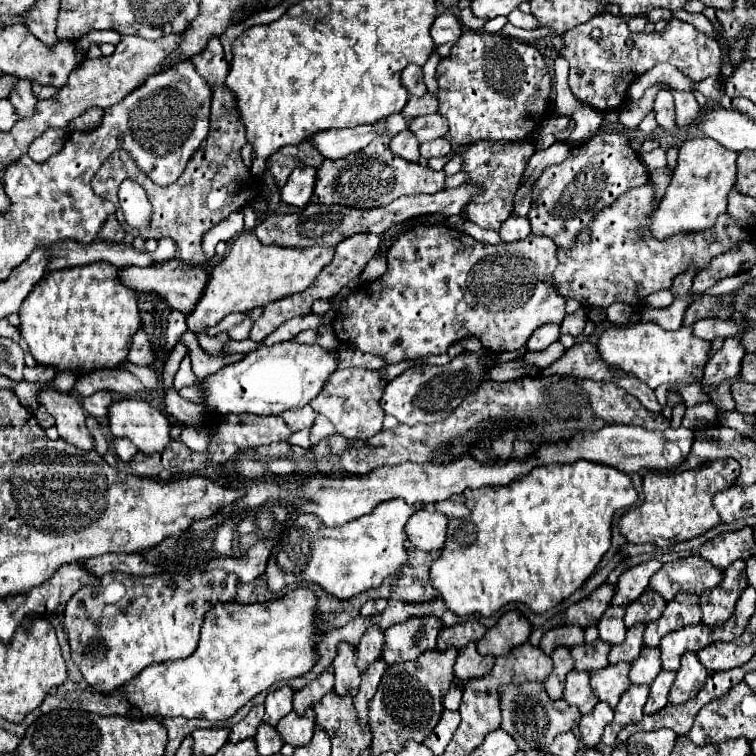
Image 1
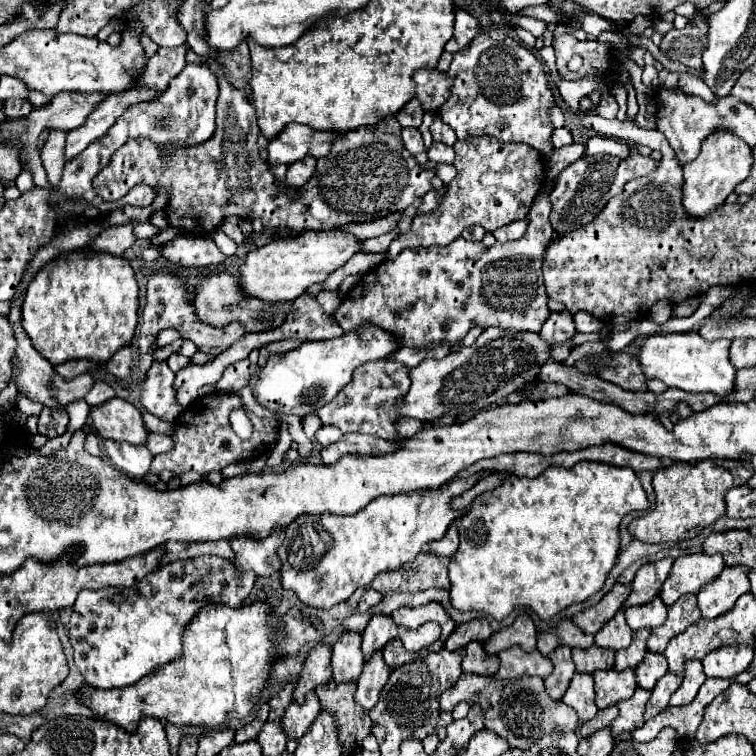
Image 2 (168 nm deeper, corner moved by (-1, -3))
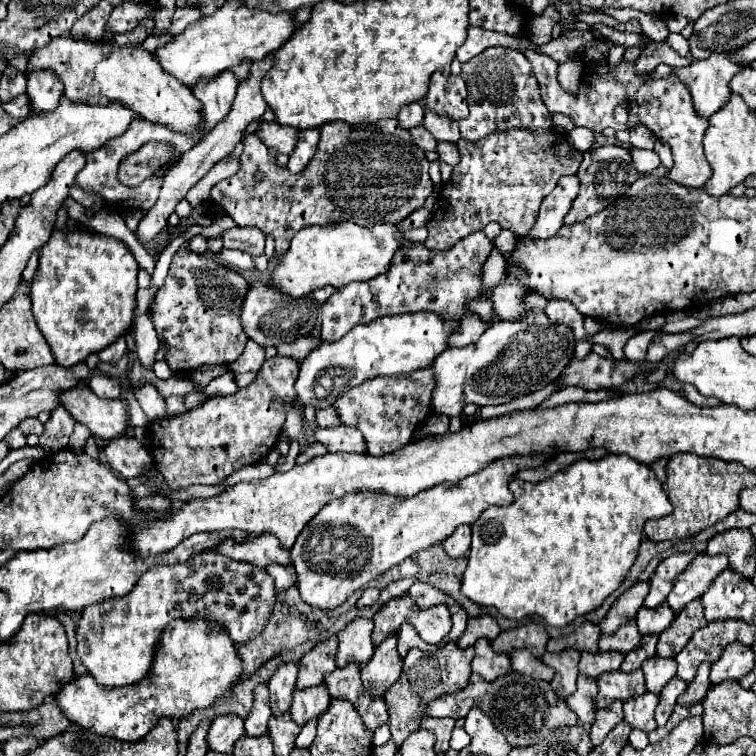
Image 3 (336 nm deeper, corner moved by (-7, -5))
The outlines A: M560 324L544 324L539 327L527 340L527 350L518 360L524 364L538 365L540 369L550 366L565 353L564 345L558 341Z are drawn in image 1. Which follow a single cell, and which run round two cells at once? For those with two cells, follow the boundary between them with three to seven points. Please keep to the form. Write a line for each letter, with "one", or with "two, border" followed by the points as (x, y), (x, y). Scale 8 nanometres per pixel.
A: two, border (558, 341), (553, 341), (547, 347), (536, 352), (529, 352)

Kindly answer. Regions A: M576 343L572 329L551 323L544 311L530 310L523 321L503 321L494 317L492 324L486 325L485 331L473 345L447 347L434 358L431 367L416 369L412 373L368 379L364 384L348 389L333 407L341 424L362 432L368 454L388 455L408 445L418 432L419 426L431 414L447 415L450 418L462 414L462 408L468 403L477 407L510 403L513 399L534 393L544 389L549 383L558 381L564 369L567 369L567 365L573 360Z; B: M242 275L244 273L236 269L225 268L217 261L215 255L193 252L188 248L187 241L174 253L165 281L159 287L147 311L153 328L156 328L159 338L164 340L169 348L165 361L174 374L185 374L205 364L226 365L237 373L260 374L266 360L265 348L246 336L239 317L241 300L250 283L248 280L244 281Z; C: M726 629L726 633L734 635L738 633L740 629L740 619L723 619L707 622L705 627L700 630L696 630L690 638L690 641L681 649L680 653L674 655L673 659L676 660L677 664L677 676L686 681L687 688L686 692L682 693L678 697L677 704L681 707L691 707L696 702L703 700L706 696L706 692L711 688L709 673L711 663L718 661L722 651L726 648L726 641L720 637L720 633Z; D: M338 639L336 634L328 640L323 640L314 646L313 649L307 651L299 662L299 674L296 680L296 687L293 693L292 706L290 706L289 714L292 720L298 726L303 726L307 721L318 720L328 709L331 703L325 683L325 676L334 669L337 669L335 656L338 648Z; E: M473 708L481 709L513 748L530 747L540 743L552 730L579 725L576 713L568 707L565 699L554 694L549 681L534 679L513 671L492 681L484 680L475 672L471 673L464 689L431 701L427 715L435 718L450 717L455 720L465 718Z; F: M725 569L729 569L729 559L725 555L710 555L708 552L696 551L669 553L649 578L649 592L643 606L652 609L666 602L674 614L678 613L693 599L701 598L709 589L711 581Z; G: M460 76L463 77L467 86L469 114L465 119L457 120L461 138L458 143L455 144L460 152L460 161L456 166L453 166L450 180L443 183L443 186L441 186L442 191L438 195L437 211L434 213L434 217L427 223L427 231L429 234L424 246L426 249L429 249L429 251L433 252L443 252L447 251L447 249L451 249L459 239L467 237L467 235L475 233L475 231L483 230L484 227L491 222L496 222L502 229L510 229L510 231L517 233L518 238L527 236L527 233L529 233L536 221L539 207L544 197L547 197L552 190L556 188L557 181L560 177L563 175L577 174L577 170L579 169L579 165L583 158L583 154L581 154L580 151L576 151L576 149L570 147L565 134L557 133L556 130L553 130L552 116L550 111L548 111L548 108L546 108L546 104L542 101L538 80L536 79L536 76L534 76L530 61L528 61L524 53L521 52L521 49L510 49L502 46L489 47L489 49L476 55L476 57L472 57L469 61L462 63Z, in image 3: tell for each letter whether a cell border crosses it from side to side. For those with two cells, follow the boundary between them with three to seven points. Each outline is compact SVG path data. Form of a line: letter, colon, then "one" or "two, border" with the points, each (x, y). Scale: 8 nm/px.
A: two, border (431, 367), (434, 377), (428, 400), (428, 407), (431, 413)
B: two, border (249, 339), (241, 353), (228, 366)
C: two, border (710, 663), (708, 661), (702, 662), (695, 670), (693, 678), (687, 684)
D: two, border (322, 682), (315, 687), (295, 690)
E: one
F: two, border (698, 553), (675, 577), (665, 601)
G: two, border (552, 128), (535, 132), (511, 128), (489, 132), (478, 140), (461, 138)

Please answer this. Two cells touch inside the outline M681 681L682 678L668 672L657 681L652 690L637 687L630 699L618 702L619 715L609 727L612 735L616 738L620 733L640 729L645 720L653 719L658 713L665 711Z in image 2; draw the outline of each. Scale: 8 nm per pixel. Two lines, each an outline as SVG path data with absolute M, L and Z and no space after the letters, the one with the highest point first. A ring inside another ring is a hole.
M672 672L665 673L657 681L654 689L651 690L650 700L646 702L645 720L653 719L658 713L666 710L672 695L680 687L681 681L682 678Z
M637 687L630 699L618 702L619 715L609 727L615 738L620 733L635 731L644 726L646 702L650 700L650 697L651 690Z

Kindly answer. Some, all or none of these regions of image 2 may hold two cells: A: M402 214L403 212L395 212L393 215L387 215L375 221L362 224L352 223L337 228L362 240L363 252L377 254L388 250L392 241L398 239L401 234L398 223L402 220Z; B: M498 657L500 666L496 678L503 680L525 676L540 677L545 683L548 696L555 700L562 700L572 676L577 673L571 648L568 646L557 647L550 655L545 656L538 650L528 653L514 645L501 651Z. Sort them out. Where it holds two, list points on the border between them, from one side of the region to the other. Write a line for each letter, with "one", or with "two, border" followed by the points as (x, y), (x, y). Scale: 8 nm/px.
A: two, border (397, 228), (395, 227), (383, 234), (374, 235), (362, 240)
B: two, border (547, 656), (552, 664), (552, 669), (544, 679)

